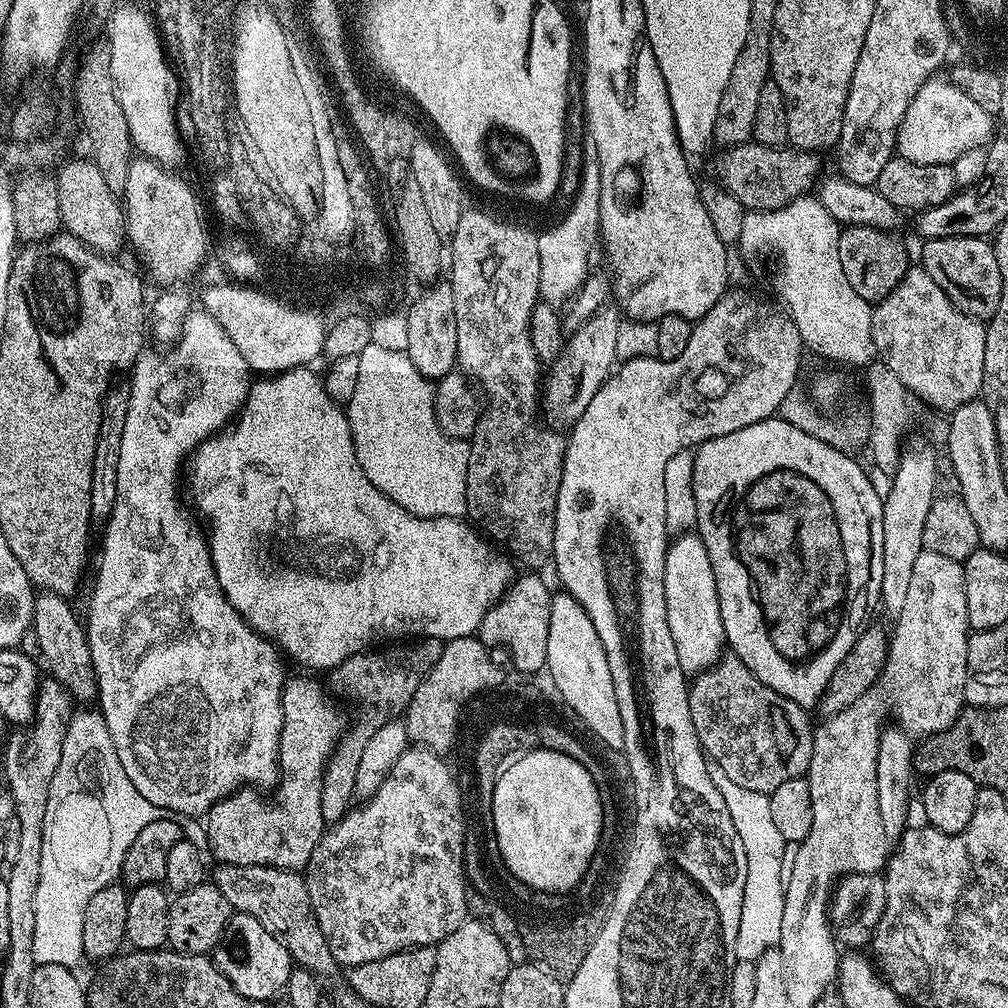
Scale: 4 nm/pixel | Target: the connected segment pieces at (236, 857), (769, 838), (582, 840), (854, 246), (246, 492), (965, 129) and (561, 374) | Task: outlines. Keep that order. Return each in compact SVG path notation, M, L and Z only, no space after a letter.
M300 674L304 676L296 676L285 679L284 689L282 690L282 734L280 735L280 778L276 781L274 787L265 795L263 791L257 790L252 786L245 786L238 792L231 792L229 796L223 796L214 807L206 814L206 827L208 830L208 852L213 856L216 864L237 864L238 866L250 866L251 864L268 864L271 868L290 868L293 870L307 869L310 858L314 854L314 850L318 846L320 837L326 831L326 825L322 818L322 778L324 771L328 765L328 759L332 756L333 750L339 744L341 738L350 727L350 716L340 709L341 701L327 687L324 688L316 680L311 680L311 675Z
M718 767L711 769L714 786L722 794L726 802L726 810L730 810L730 819L734 822L734 830L738 830L738 838L742 838L742 850L746 850L746 890L742 894L742 918L738 922L738 938L734 942L734 954L737 960L755 960L766 950L777 947L782 938L782 906L784 905L784 886L786 883L786 842L782 834L774 826L774 817L770 811L770 795L766 792L742 790L738 782L726 778Z
M552 746L533 747L528 750L528 760L520 760L520 764L516 764L516 768L511 768L508 776L504 776L500 780L500 788L496 788L496 793L494 793L494 822L496 828L500 828L502 854L508 856L510 870L516 872L518 878L528 880L528 884L532 884L535 891L568 894L579 883L591 862L588 852L593 852L592 844L596 844L596 828L600 828L600 804L596 804L596 788L592 788L592 780L588 780L588 776L584 776L584 768L576 768L576 764L572 764L572 760L564 760L564 756L552 756L552 753Z
M847 225L840 233L838 242L839 258L843 273L854 290L869 302L879 302L902 282L910 267L908 252L895 233L883 228Z
M308 366L291 368L289 372L278 372L271 378L257 379L260 381L257 384L255 381L249 387L244 407L232 423L198 445L190 457L192 500L200 507L202 515L212 519L212 533L206 536L208 550L212 553L212 568L216 571L220 588L230 606L234 606L234 610L254 631L275 644L289 661L297 660L304 670L334 669L354 654L367 652L381 642L399 641L396 640L399 636L408 636L411 632L413 637L441 642L479 633L482 618L504 596L514 579L513 561L497 551L471 523L460 518L415 516L379 492L370 478L362 474L362 466L358 466L358 454L354 450L347 411L332 400L330 394L326 394L323 379L319 375L315 376L312 370Z
M928 79L910 102L897 130L895 151L910 162L952 164L966 150L983 148L994 135L993 113L982 110L970 94L963 92L951 79Z
M605 306L567 337L560 354L551 363L551 370L542 384L541 403L545 421L554 428L571 427L593 401L594 394L611 375L616 357L616 336L622 316L614 306Z

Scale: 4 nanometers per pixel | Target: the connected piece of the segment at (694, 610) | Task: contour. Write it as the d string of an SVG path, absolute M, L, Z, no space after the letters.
M695 531L677 535L664 555L662 586L666 594L666 622L670 622L670 638L678 650L678 666L686 674L713 668L726 648L722 614L718 602L718 586L714 582L714 566L706 554L706 546Z

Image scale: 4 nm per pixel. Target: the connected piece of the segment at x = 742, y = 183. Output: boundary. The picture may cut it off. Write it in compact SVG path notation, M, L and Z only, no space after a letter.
M755 142L729 147L720 156L716 164L716 176L721 188L724 188L745 210L776 211L800 196L807 196L817 187L821 179L821 157L815 152L804 152L800 148L785 146L771 148Z

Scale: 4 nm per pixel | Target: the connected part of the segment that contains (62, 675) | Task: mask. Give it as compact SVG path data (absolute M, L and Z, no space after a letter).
M47 590L41 591L34 602L31 635L36 635L36 644L48 663L51 677L72 695L73 701L92 702L97 699L96 672L92 668L92 655L88 645L85 625L76 617L69 597L59 596Z

